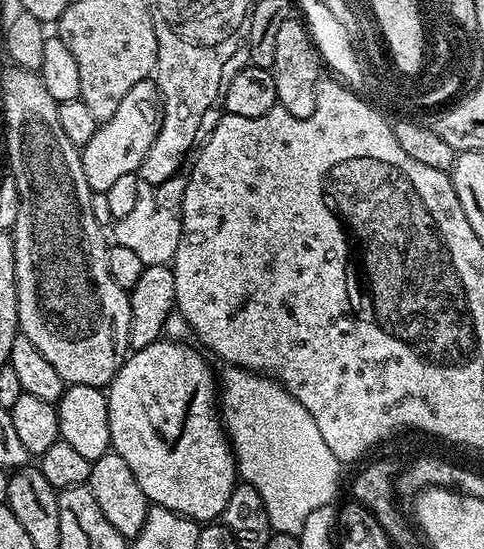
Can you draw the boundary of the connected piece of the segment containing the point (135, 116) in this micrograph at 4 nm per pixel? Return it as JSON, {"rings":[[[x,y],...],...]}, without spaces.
{"rings":[[[154,77],[133,84],[133,88],[129,88],[129,92],[121,99],[117,112],[113,112],[109,120],[100,122],[90,137],[89,144],[81,148],[79,159],[85,168],[85,180],[91,191],[106,194],[119,177],[138,171],[145,156],[149,156],[149,148],[157,136],[162,119],[163,103],[159,96],[159,85]]]}

